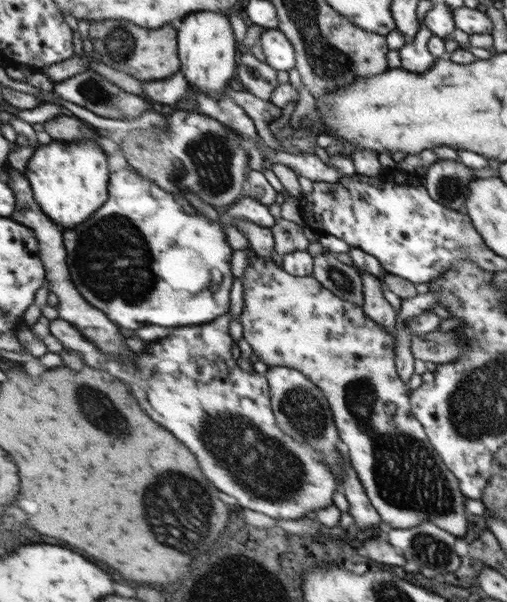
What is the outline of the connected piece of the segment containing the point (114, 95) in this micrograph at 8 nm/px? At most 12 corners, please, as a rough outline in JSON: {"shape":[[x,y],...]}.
{"shape":[[90,69],[55,83],[62,99],[106,118],[136,119],[144,97]]}

